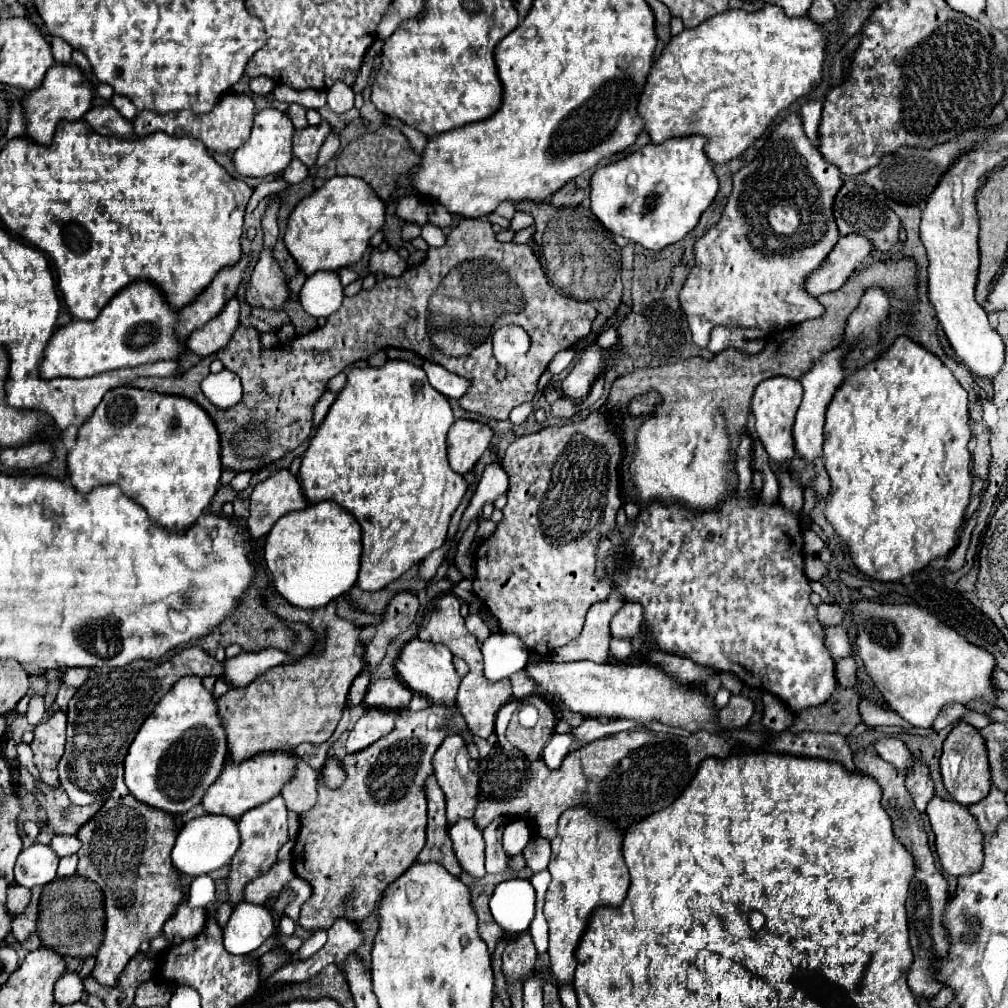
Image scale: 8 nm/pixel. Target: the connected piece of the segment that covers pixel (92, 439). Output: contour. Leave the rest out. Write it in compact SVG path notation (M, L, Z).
M119 386L103 396L91 418L87 418L87 424L79 430L75 446L67 454L67 470L75 490L87 494L91 488L117 484L125 496L147 510L153 522L169 532L181 532L191 528L217 492L221 478L219 450L217 428L195 400L133 386Z

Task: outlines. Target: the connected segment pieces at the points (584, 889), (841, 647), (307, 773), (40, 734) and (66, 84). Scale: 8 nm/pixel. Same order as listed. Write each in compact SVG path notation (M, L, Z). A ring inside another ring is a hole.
M579 804L577 808L565 810L559 818L559 830L557 836L551 840L553 856L549 862L549 874L551 874L551 884L545 896L545 918L549 924L549 956L551 956L551 974L557 978L559 984L573 982L573 972L575 972L575 948L585 932L589 914L597 906L619 906L629 890L629 872L627 864L623 860L623 832L615 828L613 820L607 820L605 816L599 816L597 812L591 812L585 808L585 804Z
M835 626L835 630L833 630L833 634L831 634L831 628L825 628L827 632L829 632L829 636L827 636L827 650L831 652L831 656L833 656L833 660L839 660L839 658L845 658L845 656L849 656L849 640L847 640L847 632L845 632L845 628L843 626Z
M301 758L295 766L295 774L289 778L287 786L281 790L285 804L289 810L303 814L315 804L317 798L317 772L305 764Z
M55 712L51 718L35 726L35 736L31 740L31 750L35 756L35 766L41 772L41 780L49 786L59 786L57 762L65 748L65 712Z
M55 64L47 72L41 88L27 92L23 98L23 118L27 120L25 136L35 140L35 144L51 144L57 122L61 118L79 120L79 116L83 116L91 108L91 100L93 100L93 84L83 76L83 72L73 64L67 66Z

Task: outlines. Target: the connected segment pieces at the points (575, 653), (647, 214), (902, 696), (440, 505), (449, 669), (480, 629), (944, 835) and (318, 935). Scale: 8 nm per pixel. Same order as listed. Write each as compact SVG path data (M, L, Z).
M617 592L605 602L593 604L587 612L587 620L583 632L571 640L567 646L557 648L551 656L553 662L575 662L575 660L595 660L595 662L611 662L609 658L609 622L613 614L623 606L623 600Z
M683 136L671 138L663 144L647 144L641 150L595 170L589 192L591 212L611 234L619 234L649 250L657 252L673 242L679 242L697 226L701 214L711 206L719 190L719 182L713 174L709 158L705 156L705 142L707 140L703 140L703 136Z
M859 598L851 602L851 614L853 614L851 620L857 628L857 654L863 660L869 678L885 698L887 706L895 710L909 724L931 728L941 708L951 702L967 704L977 698L995 700L997 690L991 686L991 672L995 670L995 658L987 650L963 640L963 636L959 636L953 628L947 628L937 616L933 616L925 608L913 604L883 606L879 602Z
M387 360L385 366L381 368L355 368L349 372L349 380L347 380L347 386L339 392L335 404L331 406L327 418L323 420L323 424L317 428L315 436L309 440L309 448L307 452L303 454L303 464L301 464L301 486L303 486L303 492L307 496L307 500L311 504L317 504L317 502L323 502L323 500L331 500L339 506L343 506L345 510L349 510L357 522L361 524L361 544L363 544L363 554L361 554L361 570L359 570L359 578L357 578L357 586L361 590L369 590L369 592L375 592L375 590L381 590L385 588L387 584L395 582L401 574L405 574L413 564L421 562L429 552L437 550L443 546L445 542L445 536L447 536L447 528L449 528L449 520L451 520L451 514L455 512L455 508L459 506L465 490L467 490L467 482L463 480L461 474L455 474L447 462L447 444L445 444L445 438L447 438L447 430L449 426L455 422L453 418L453 410L449 406L449 400L435 392L431 388L431 384L427 382L427 376L425 372L415 366L415 364L409 364L409 362L403 362L403 360Z
M413 638L399 654L395 660L395 670L399 678L413 690L419 692L427 698L431 698L433 704L453 708L455 706L455 696L461 684L461 676L457 674L453 666L453 654L443 646L443 644L431 644L431 642L421 642Z
M465 618L465 626L467 626L467 630L469 630L479 642L485 642L485 640L489 638L489 634L491 634L485 624L467 624L467 618Z
M939 796L931 798L931 804L927 804L927 816L931 822L931 828L935 832L935 850L941 860L941 866L953 874L971 874L981 870L983 866L983 834L979 826L975 824L975 818L969 814L969 810L953 800L943 800Z
M317 930L317 932L313 932L313 936L311 936L309 940L305 940L303 946L301 946L301 950L299 950L301 960L307 958L311 952L317 952L325 942L327 942L327 932L325 932L325 930Z

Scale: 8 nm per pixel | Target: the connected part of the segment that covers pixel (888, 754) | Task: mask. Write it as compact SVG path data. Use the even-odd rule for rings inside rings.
M877 738L873 742L875 752L895 768L907 772L907 768L913 764L913 754L907 750L907 746L899 738Z

